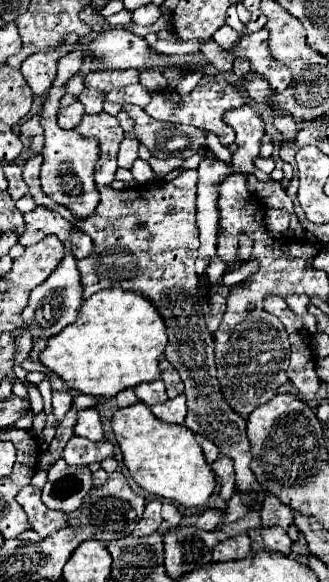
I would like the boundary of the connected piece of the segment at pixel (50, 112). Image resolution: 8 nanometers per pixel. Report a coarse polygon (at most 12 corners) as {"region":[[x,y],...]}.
{"region":[[83,49],[59,59],[45,99],[41,187],[75,221],[97,209],[97,141],[57,125]]}

